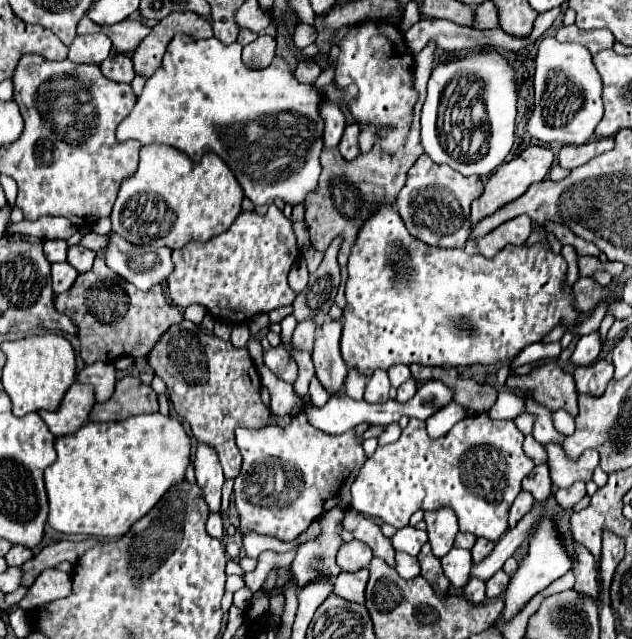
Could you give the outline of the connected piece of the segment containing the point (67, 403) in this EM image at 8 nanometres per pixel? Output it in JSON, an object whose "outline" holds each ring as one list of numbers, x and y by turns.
{"outline":[[73,382,71,388,65,392,59,412,39,412,39,416,45,420,53,436,59,438,59,436,77,432,89,420,89,412,93,404,95,404,93,386]]}

